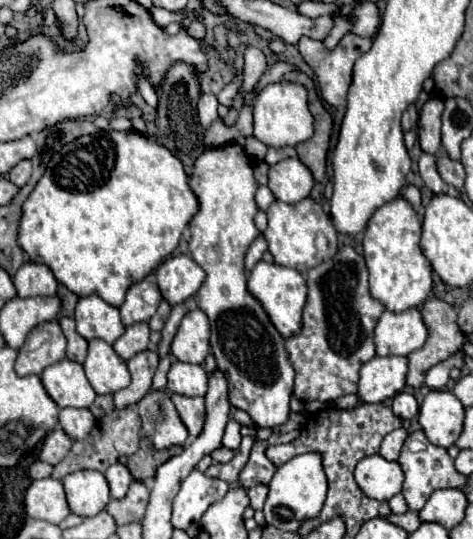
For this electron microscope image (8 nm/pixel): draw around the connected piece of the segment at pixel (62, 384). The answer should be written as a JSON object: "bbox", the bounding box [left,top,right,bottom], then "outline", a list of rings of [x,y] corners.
{"bbox":[41,359,95,407],"outline":[[[61,359],[41,373],[41,383],[49,397],[63,407],[89,407],[95,399],[85,371],[79,363]]]}

